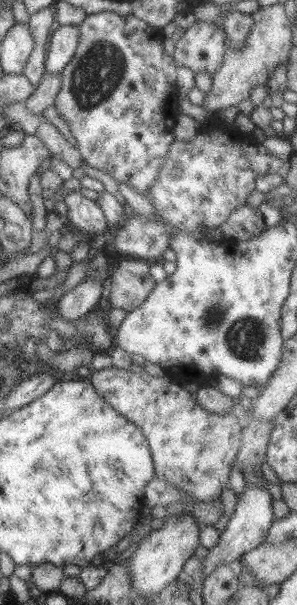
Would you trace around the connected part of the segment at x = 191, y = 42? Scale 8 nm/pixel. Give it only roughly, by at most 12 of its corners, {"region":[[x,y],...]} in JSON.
{"region":[[198,21],[181,33],[172,57],[197,73],[223,65],[222,22]]}

